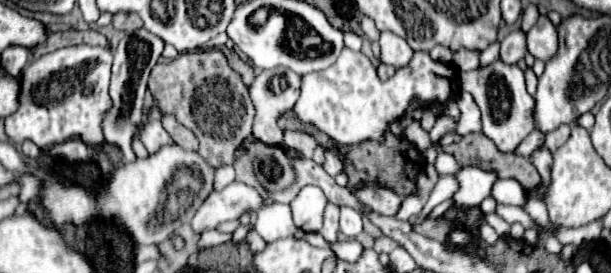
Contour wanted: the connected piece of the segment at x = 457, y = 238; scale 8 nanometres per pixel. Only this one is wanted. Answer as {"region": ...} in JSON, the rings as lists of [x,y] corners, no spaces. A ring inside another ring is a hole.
{"region":[[[454,228],[450,234],[450,244],[454,246],[468,246],[472,242],[472,234],[468,228]]]}

